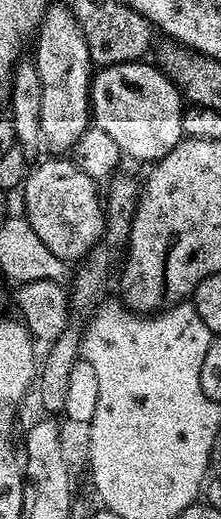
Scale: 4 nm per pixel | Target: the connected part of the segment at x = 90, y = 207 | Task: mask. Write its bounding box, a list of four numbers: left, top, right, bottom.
[22,159,106,262]

